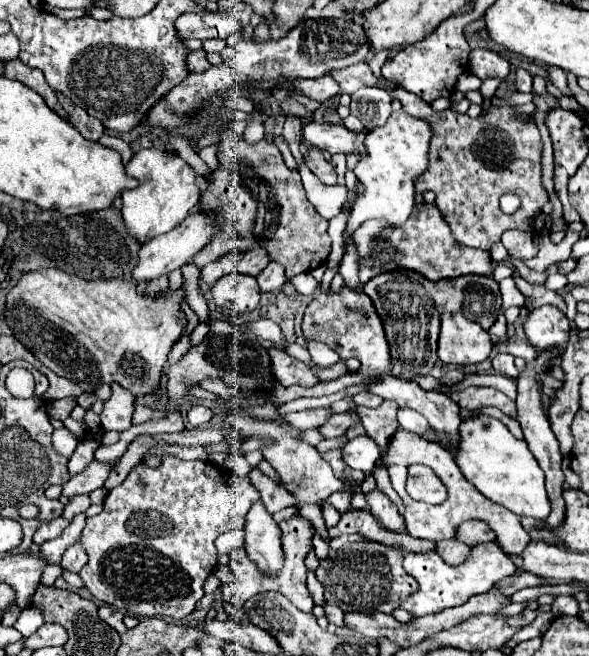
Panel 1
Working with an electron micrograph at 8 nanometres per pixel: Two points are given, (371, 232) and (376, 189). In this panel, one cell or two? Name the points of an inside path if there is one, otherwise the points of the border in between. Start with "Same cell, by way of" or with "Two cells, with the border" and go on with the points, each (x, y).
Two cells, with the border (362, 289), (359, 286), (359, 254), (353, 240), (353, 234), (356, 232), (356, 229), (359, 229), (370, 219), (386, 221), (387, 223)

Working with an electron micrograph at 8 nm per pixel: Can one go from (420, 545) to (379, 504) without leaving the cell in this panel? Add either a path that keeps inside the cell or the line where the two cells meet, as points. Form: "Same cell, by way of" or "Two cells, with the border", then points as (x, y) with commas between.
Two cells, with the border (368, 509), (369, 512), (377, 519), (377, 522), (380, 524), (380, 527), (383, 527), (388, 531), (393, 531), (394, 533), (407, 532)

